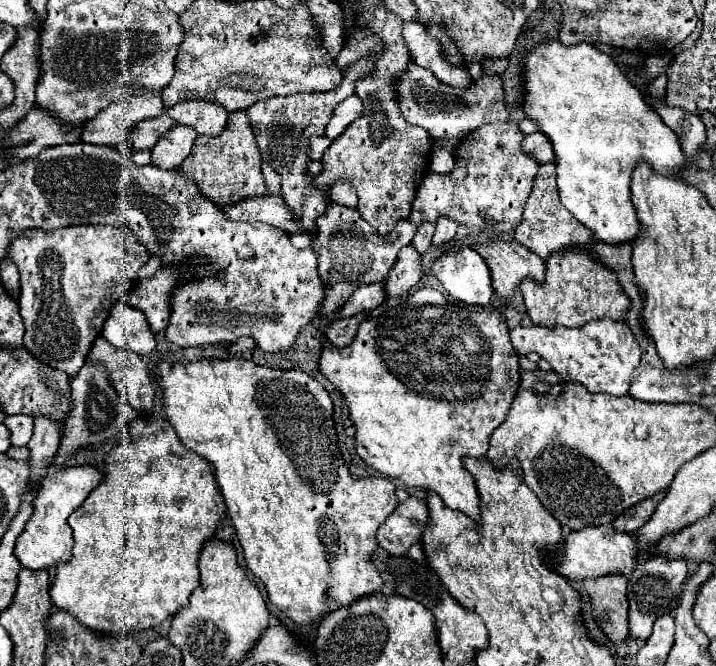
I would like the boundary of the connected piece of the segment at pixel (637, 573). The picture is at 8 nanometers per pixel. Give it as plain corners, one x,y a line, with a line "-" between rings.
655,555
629,573
629,631
635,639
647,639
655,619
671,613
677,607
677,595
687,581
687,573
689,571
685,559
669,559
665,555

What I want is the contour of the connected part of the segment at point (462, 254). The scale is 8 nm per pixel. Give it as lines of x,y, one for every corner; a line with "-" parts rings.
471,249
447,251
431,261
431,275
441,281
447,293
467,305
489,305
493,287
485,261

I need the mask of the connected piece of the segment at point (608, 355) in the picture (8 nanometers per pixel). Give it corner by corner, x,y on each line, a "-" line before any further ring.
595,319
585,323
583,327
555,327
549,331
549,327
515,327
511,329
511,343
517,353
531,353
535,351
541,355
541,359
549,361
553,365
553,371
563,379
563,381
577,381
591,393
609,393
609,395
627,395
629,381
633,375
633,369
639,365
641,359
641,349
639,343
629,327
627,321
615,323
613,319

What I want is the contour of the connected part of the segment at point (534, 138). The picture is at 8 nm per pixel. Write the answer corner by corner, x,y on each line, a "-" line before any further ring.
531,133
527,137
523,137
521,141
521,149
535,159
537,163
551,163
553,157
553,147
549,143
549,139
543,133

